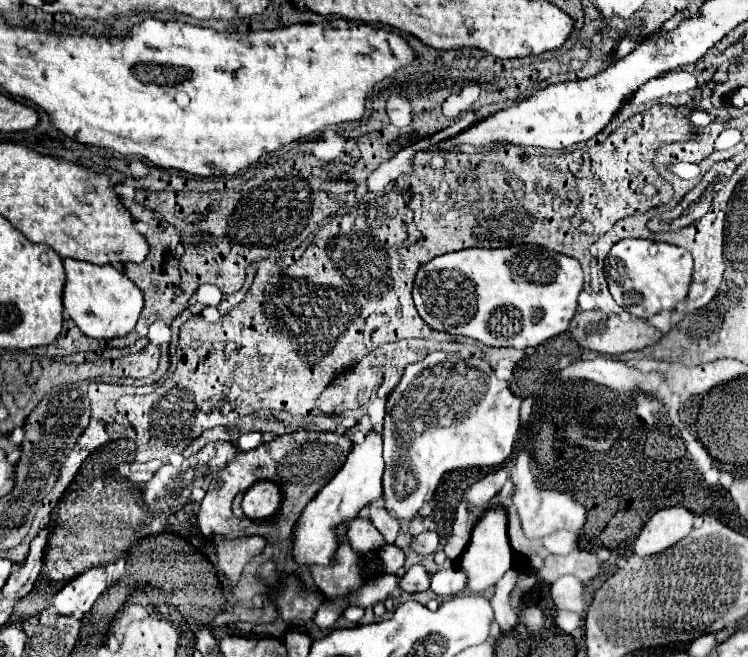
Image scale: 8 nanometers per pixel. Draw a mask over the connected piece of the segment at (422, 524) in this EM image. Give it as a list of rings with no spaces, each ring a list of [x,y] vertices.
[[[416,517],[416,519],[412,519],[410,521],[410,535],[420,535],[420,533],[424,533],[424,531],[428,531],[430,527],[432,527],[432,519],[430,517]]]

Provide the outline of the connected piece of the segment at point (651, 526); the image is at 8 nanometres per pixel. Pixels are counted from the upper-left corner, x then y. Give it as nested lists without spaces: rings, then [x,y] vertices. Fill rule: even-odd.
[[[678,505],[656,511],[642,527],[640,535],[634,541],[634,551],[638,555],[654,555],[670,545],[684,539],[692,529],[694,515]]]

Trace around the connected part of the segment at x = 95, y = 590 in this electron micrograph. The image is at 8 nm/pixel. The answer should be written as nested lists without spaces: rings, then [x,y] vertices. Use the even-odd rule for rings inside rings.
[[[104,565],[92,567],[74,577],[62,591],[56,593],[52,609],[60,615],[84,615],[90,611],[100,593],[108,587],[108,573]]]

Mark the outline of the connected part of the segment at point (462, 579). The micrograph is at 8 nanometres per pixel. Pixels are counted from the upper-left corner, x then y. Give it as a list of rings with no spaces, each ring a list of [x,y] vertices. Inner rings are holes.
[[[442,569],[432,575],[432,591],[436,595],[458,595],[460,591],[464,593],[468,587],[468,577],[460,569]]]

